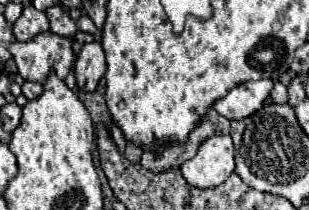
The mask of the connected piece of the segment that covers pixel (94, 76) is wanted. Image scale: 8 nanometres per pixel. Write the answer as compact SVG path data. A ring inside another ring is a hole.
M100 42L84 44L74 64L74 76L78 88L84 92L94 92L104 72L106 72L106 58Z

